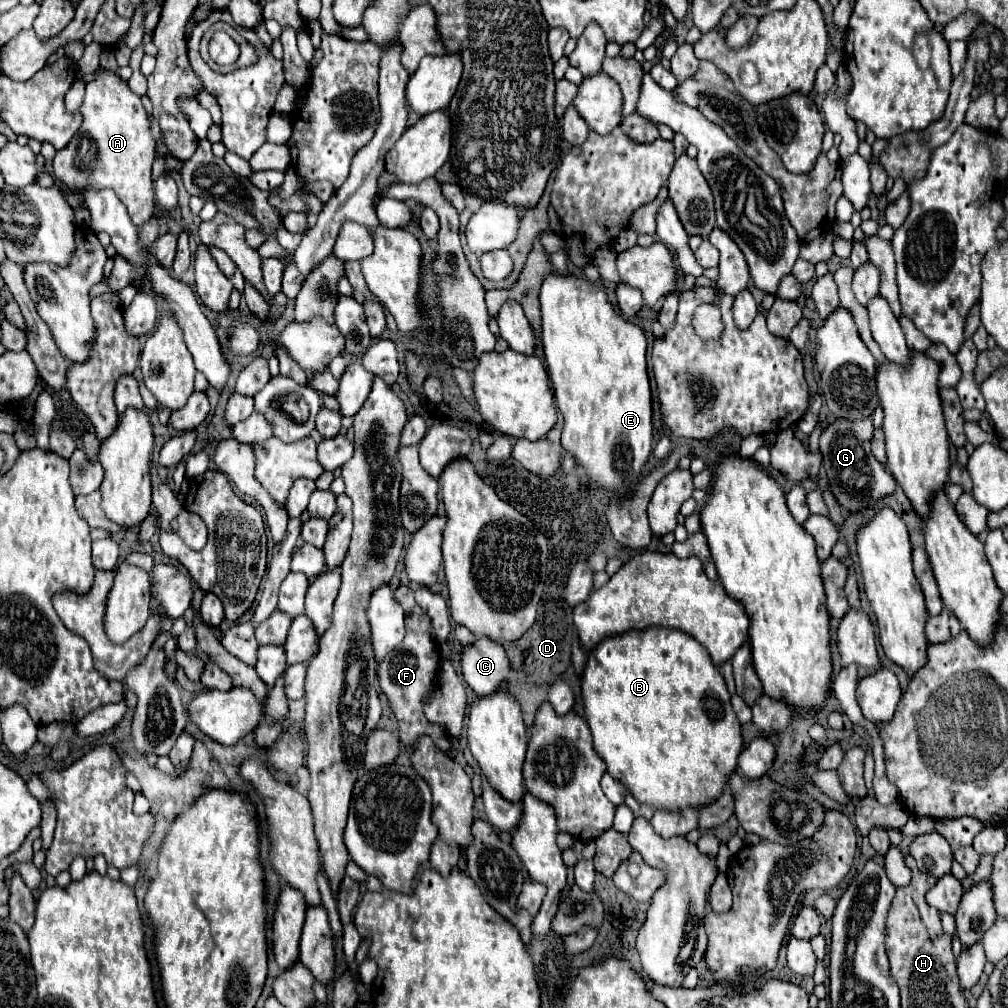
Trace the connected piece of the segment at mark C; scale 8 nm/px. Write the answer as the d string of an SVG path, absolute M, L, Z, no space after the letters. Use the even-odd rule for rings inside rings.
M485 636L471 644L459 644L457 654L463 680L477 696L493 694L509 676L509 658L503 646Z

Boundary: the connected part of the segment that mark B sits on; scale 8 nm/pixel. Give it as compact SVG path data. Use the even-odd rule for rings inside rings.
M649 626L645 630L629 630L617 636L607 636L603 638L593 650L587 652L587 662L581 672L581 696L583 696L583 710L585 710L585 720L589 724L591 736L593 736L593 748L601 756L601 760L607 766L607 772L623 782L631 794L635 796L637 802L649 804L653 808L699 808L703 804L709 804L713 798L719 798L731 772L737 766L737 756L743 750L743 736L741 736L741 724L731 708L729 702L729 692L725 686L725 680L717 666L711 662L707 650L689 634L675 630L675 628L663 628L663 626Z

